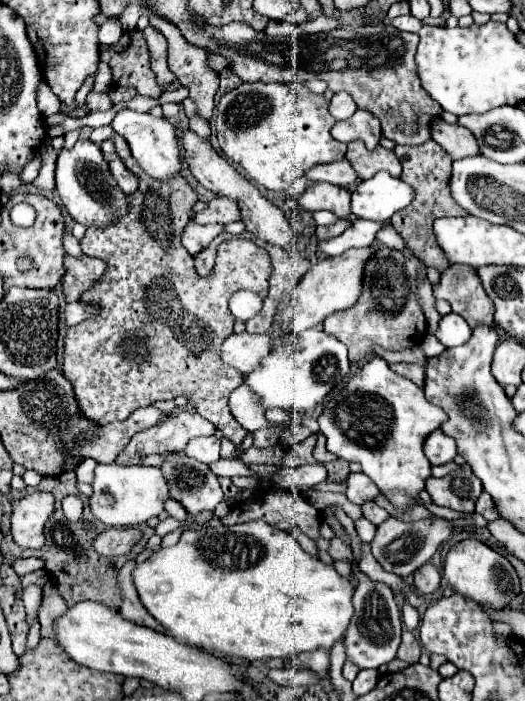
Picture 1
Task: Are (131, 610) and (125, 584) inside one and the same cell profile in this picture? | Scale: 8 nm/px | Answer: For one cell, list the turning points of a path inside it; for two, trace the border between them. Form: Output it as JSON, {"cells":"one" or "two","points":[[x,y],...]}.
{"cells":"one","points":[[136,607]]}

